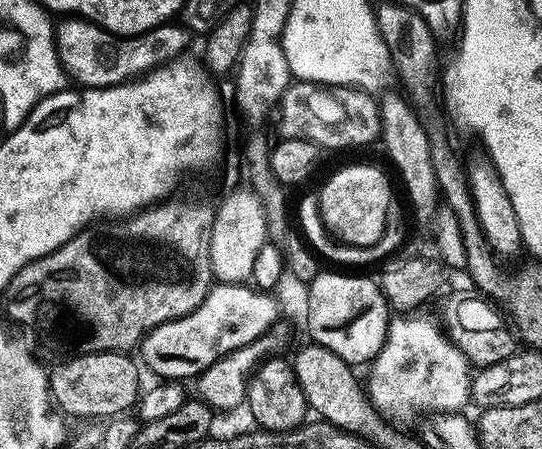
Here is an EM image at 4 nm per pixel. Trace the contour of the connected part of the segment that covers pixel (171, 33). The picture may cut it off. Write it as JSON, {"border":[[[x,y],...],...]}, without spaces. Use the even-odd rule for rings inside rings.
{"border":[[[76,16],[56,27],[57,55],[66,75],[80,87],[97,89],[134,81],[169,61],[176,61],[193,40],[192,33],[180,23],[168,22],[134,35],[109,34],[99,25]],[[178,24],[178,25],[177,25]]]}

